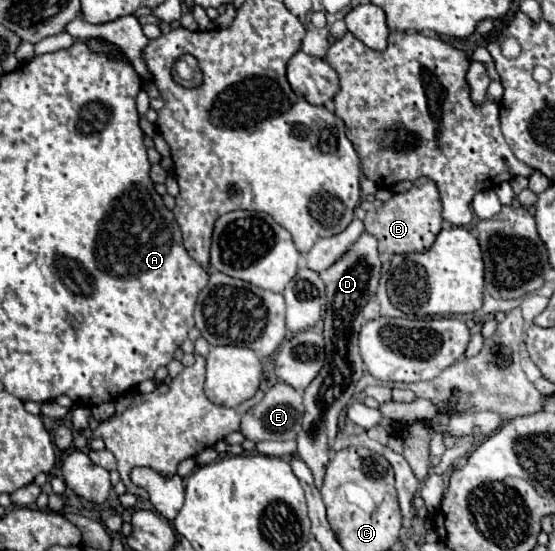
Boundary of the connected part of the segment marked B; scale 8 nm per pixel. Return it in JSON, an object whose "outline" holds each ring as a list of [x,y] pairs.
{"outline":[[[418,178],[408,192],[394,194],[394,198],[384,202],[380,210],[376,208],[366,212],[364,226],[370,234],[378,238],[380,252],[408,254],[430,250],[438,232],[442,230],[442,202],[436,182],[432,182],[430,178]]]}

